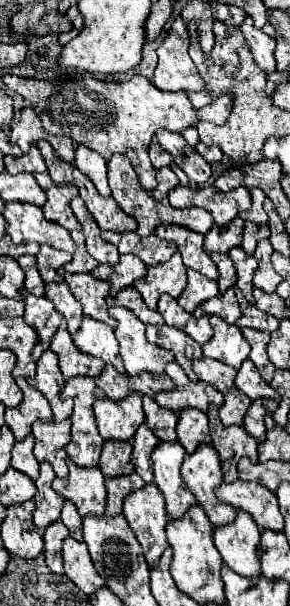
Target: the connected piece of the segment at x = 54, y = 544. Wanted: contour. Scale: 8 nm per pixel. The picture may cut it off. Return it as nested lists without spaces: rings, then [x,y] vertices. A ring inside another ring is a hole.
[[[56,521],[54,525],[48,525],[48,529],[44,531],[44,557],[46,557],[46,565],[56,575],[64,575],[64,567],[62,567],[62,541],[68,535],[70,535],[70,531],[62,525],[62,521]]]

